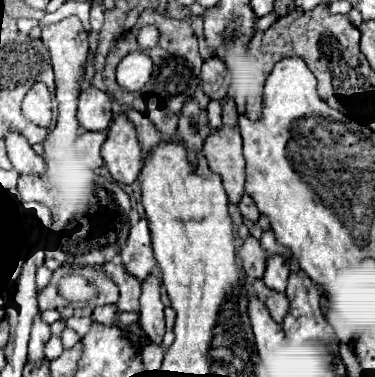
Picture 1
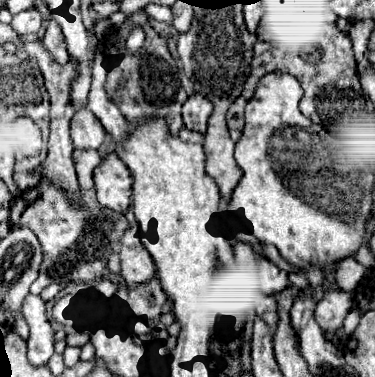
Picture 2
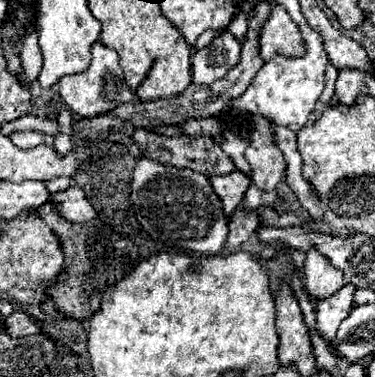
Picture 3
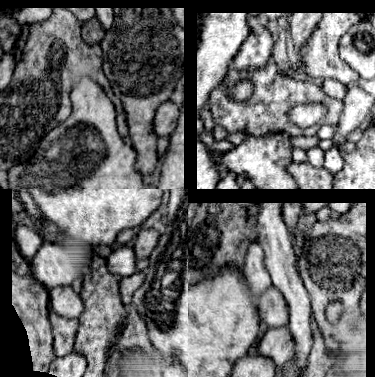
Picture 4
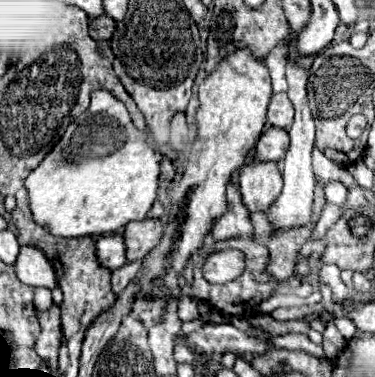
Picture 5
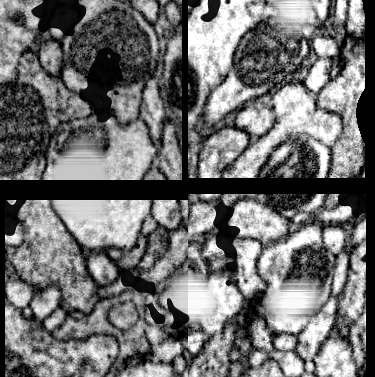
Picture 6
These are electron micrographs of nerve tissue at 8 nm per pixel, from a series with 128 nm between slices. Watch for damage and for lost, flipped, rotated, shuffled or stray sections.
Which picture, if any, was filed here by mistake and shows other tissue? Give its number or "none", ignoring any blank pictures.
3

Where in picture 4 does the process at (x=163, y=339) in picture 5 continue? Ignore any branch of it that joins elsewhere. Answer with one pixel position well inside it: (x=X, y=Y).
(x=174, y=374)

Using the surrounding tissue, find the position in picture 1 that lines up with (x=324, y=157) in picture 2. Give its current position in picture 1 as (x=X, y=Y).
(x=334, y=146)

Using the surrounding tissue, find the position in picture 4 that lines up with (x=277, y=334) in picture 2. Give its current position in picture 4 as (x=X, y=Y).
(x=116, y=318)

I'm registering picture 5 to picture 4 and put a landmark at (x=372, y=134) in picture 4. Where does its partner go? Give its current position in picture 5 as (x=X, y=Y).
(x=372, y=316)

